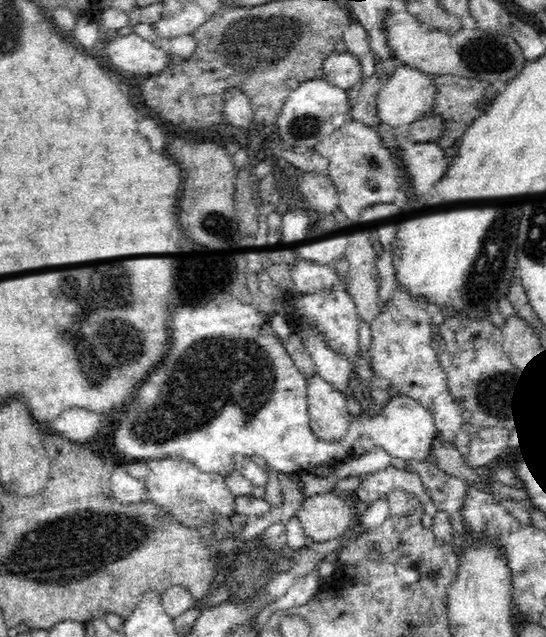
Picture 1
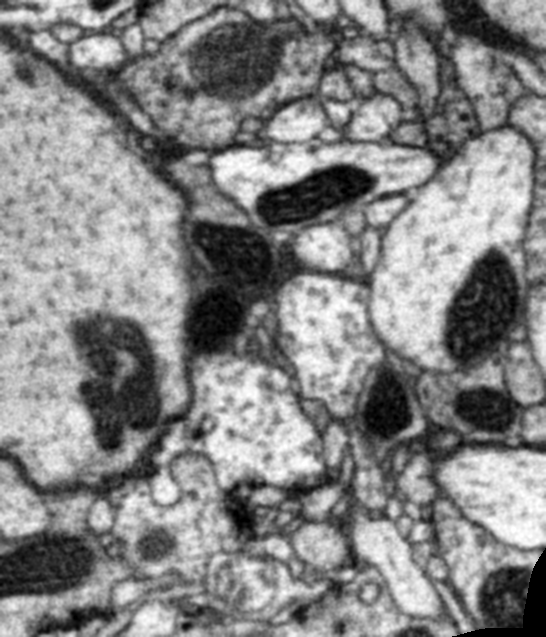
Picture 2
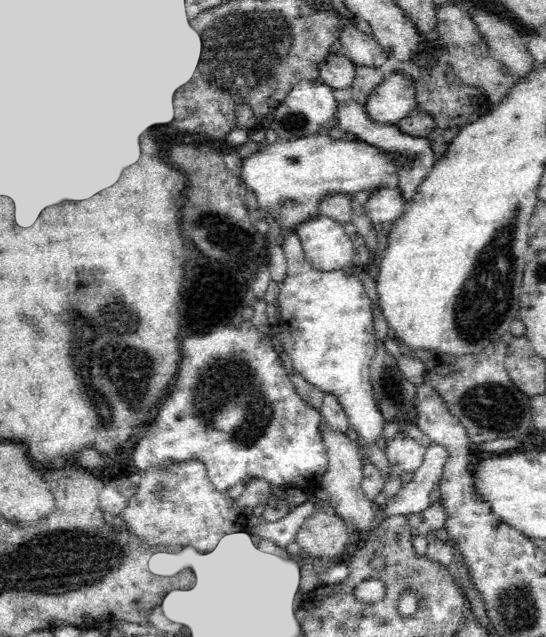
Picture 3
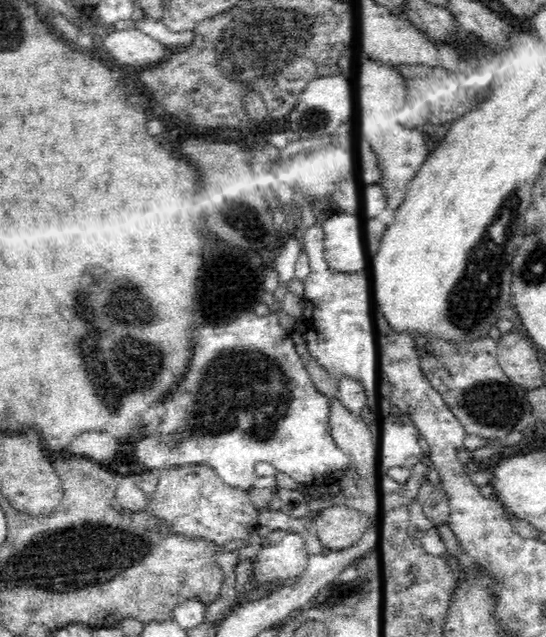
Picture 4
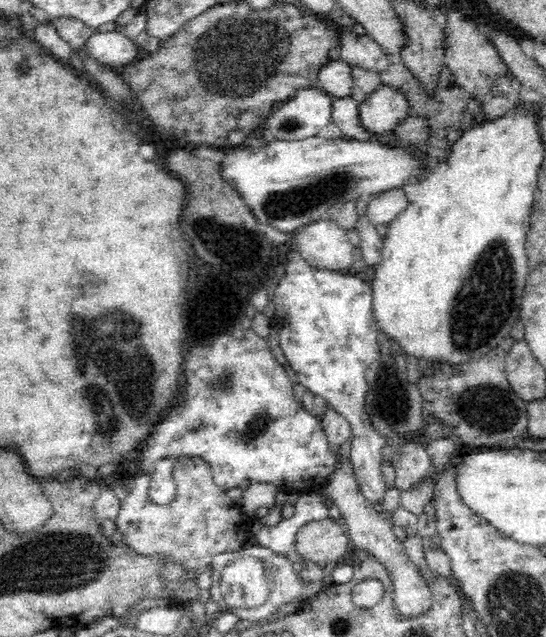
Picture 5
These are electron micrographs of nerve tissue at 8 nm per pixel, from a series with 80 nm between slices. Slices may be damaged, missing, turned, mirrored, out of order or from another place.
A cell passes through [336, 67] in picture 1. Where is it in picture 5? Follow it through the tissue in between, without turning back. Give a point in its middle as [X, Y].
[337, 77]

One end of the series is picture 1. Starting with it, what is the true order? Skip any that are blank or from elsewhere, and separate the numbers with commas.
1, 4, 3, 5, 2

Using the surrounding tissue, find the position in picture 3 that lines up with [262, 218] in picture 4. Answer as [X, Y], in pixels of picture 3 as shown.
[237, 219]

